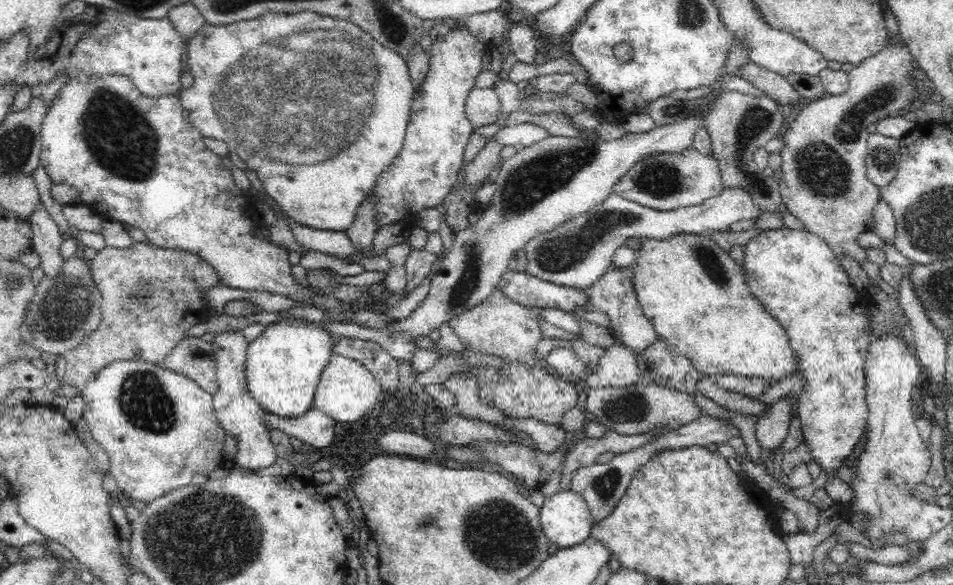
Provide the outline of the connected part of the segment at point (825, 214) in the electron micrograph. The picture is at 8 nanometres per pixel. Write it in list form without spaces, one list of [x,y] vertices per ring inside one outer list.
[[[904,44],[885,46],[878,54],[866,58],[847,73],[849,86],[846,92],[840,95],[824,95],[813,101],[786,126],[785,134],[781,136],[784,146],[778,153],[782,161],[779,191],[788,210],[787,214],[791,213],[798,218],[801,228],[824,239],[838,258],[842,254],[852,257],[868,273],[871,284],[878,285],[883,281],[880,266],[868,261],[866,249],[857,244],[858,235],[870,230],[874,209],[881,199],[881,187],[867,177],[865,160],[870,134],[866,128],[883,118],[896,116],[896,112],[902,113],[902,108],[912,106],[920,92],[912,82],[912,54],[908,48],[904,48]]]

